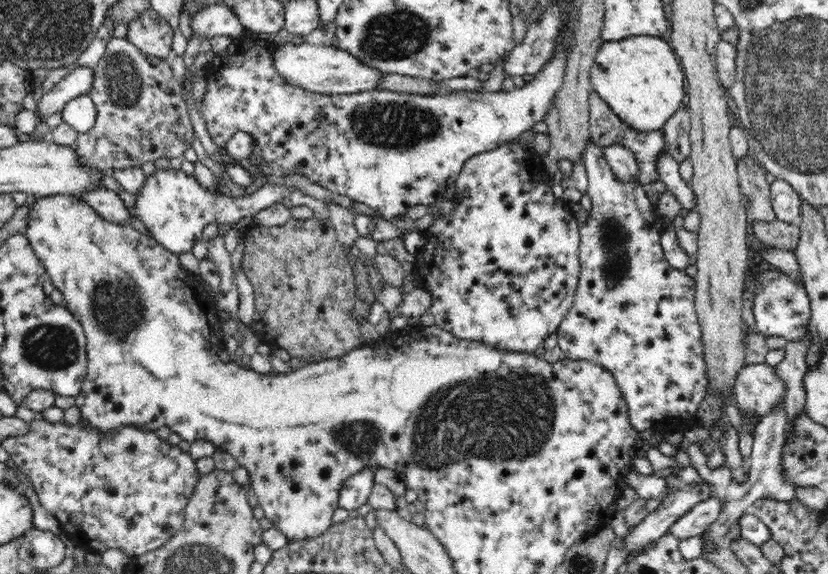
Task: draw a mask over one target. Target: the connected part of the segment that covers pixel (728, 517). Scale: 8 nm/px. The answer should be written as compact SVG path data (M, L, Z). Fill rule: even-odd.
M780 407L765 417L762 417L753 429L753 445L751 450L751 458L748 463L750 470L750 478L748 482L738 484L729 480L729 469L723 464L716 470L710 470L706 465L706 456L700 448L700 443L691 444L687 449L689 462L703 479L704 482L711 486L714 497L719 498L723 502L723 507L718 518L709 526L708 530L700 535L702 539L702 558L704 553L714 552L719 549L719 542L726 538L730 532L730 526L736 524L738 520L746 513L749 506L752 506L758 499L772 500L792 500L795 498L794 485L788 482L784 476L783 468L783 448L785 447L786 436L784 430L786 426L785 407Z

